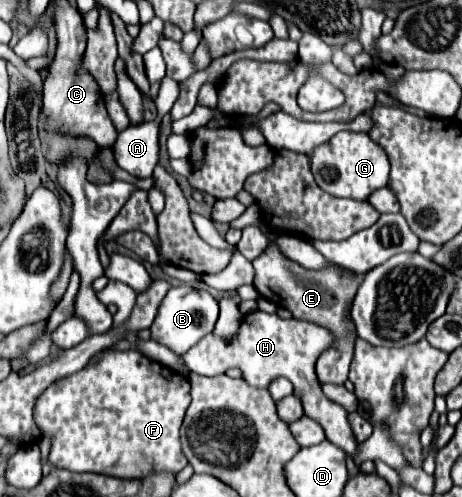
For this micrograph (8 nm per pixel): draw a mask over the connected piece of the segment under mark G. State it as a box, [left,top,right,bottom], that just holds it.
[312,132,390,200]

